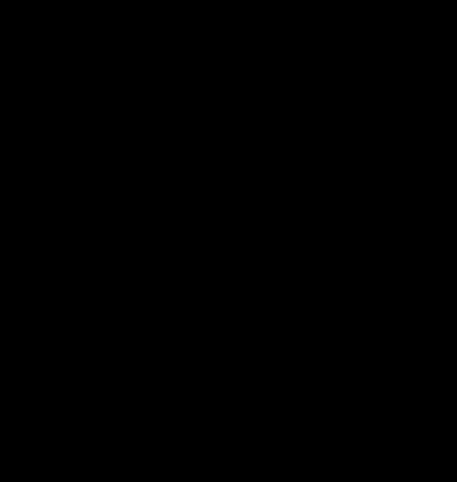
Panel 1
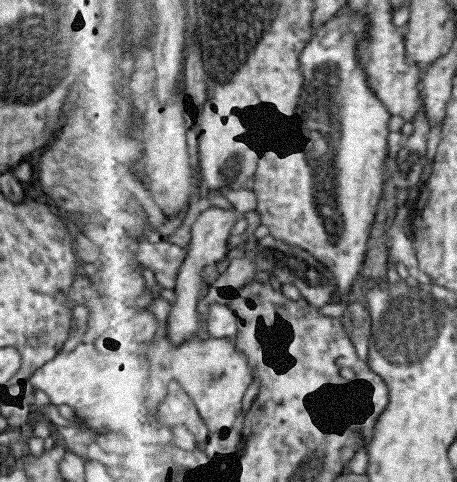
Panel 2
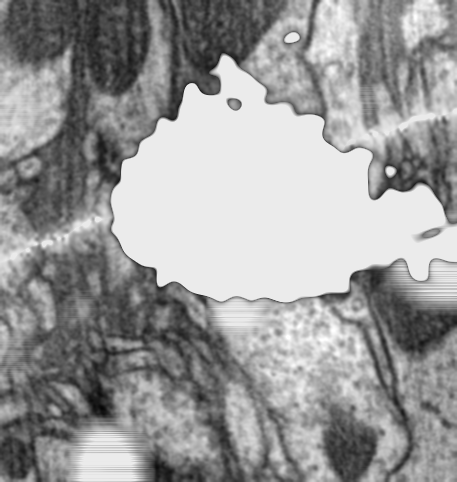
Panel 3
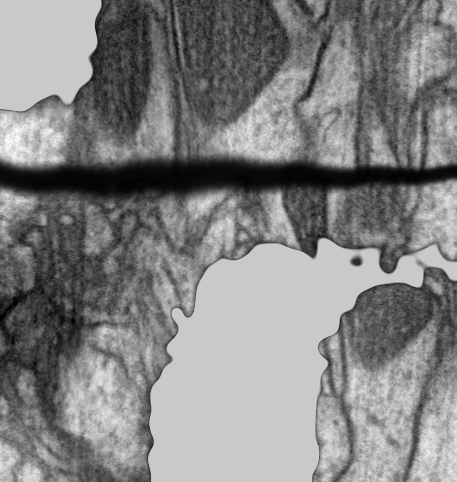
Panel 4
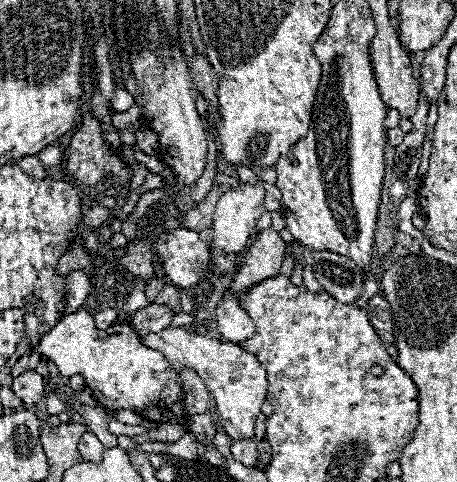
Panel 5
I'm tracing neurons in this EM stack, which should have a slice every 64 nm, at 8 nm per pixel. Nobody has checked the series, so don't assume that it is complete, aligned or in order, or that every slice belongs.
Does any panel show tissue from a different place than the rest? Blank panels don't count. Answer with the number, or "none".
none

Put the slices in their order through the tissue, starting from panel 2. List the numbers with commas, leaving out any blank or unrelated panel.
2, 5, 4, 3

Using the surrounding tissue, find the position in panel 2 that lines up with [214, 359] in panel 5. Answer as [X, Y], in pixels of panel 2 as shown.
[197, 357]

